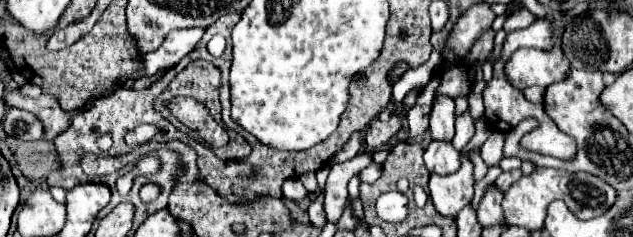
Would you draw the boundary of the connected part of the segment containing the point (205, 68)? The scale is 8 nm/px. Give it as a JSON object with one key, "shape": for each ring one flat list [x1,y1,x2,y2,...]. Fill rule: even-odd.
{"shape":[[207,60,191,62,183,72,177,74,163,90,159,102,167,102,175,96,193,96,209,108,213,118,222,126,221,106,219,106,219,70],[219,106,219,108,217,108]]}

